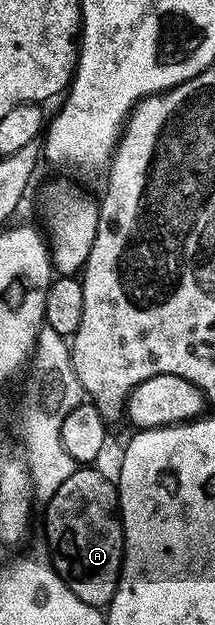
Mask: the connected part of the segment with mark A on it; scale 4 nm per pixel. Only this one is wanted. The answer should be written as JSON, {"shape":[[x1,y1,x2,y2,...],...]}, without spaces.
{"shape":[[98,467,75,468,64,483,52,495,52,499,45,502,46,509,46,538,44,544,48,550,48,556,54,563,54,572,64,579,64,583,80,599,89,605,99,607,109,606,114,598,114,592,118,586,118,577,122,573,122,554,124,542,122,539,122,519,118,512,118,490,115,482,110,481,101,473]]}

